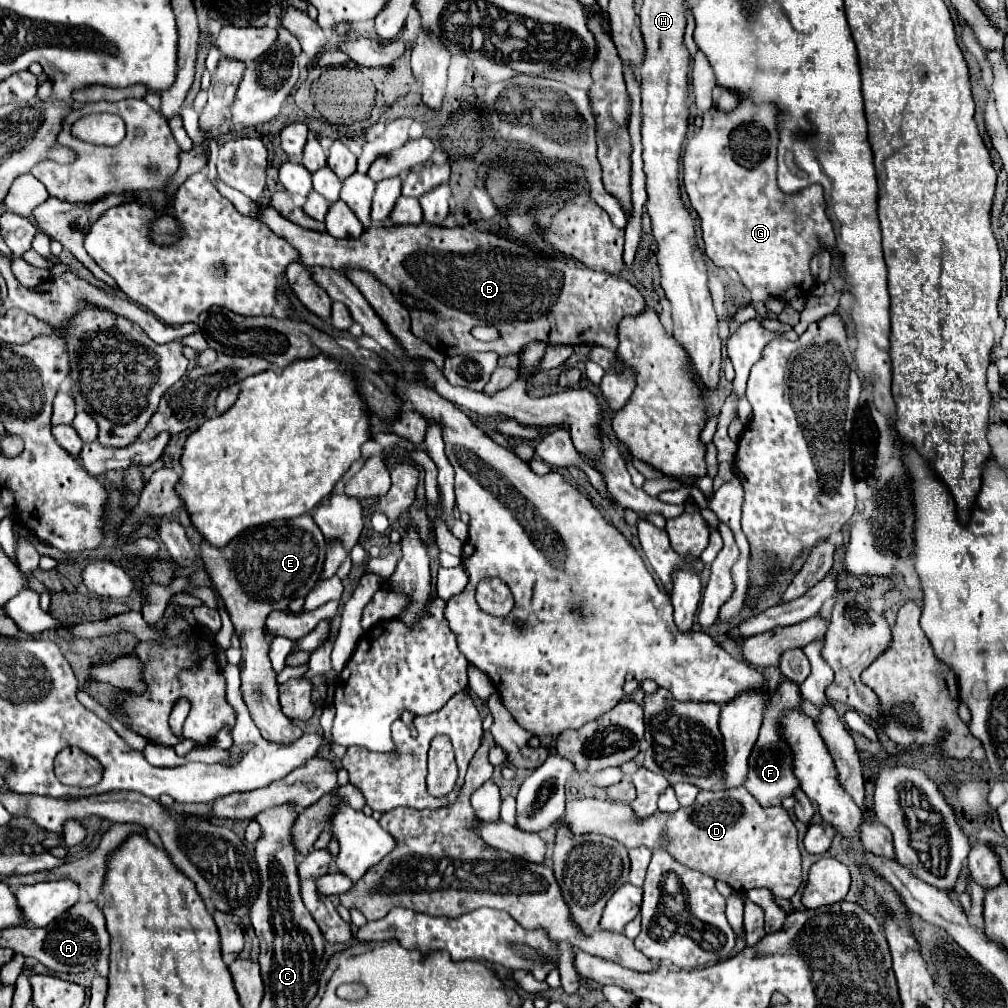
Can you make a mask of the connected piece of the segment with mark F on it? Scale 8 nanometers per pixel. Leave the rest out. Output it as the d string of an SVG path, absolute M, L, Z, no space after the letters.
M781 681L777 691L773 693L769 707L765 709L765 717L763 717L763 725L761 725L761 733L759 739L751 751L751 761L749 761L749 771L747 771L747 781L743 783L747 787L747 791L763 805L781 805L781 801L785 797L795 795L795 789L799 789L799 779L793 773L793 753L783 737L783 713L789 709L801 709L801 691L799 685L793 681Z

